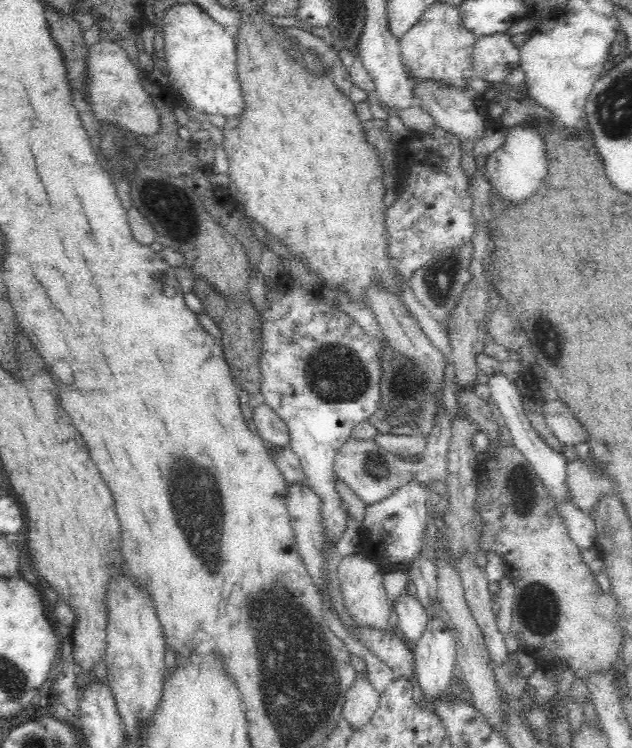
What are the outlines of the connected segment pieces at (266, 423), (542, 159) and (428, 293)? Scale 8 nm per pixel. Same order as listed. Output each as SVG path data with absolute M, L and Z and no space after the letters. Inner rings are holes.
M265 402L253 410L254 425L259 435L272 445L289 446L289 431L280 416Z
M521 123L512 128L508 128L506 140L503 145L494 152L487 155L487 162L478 173L482 173L490 181L493 195L500 194L512 202L524 200L542 182L546 174L546 156L544 156L544 142L540 138L539 132L527 123Z
M471 241L459 247L444 250L434 256L433 259L430 259L424 266L415 270L409 280L409 285L420 304L428 310L432 318L438 323L446 322L448 325L450 310L458 304L460 294L466 290L466 286L468 286L468 282L472 278L472 275L470 275L472 252L474 252L474 249Z

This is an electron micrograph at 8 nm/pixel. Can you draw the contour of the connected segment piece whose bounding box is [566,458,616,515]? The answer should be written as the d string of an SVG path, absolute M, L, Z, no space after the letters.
M586 458L566 463L566 485L568 485L569 499L580 507L586 515L597 500L614 492L614 480L606 476L594 476L592 473L597 464L589 464Z

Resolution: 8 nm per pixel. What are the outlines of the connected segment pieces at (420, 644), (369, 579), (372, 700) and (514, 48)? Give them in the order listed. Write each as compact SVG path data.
M438 615L429 620L423 636L415 642L413 648L417 682L415 686L419 700L425 706L428 706L428 700L431 702L434 697L441 695L450 684L450 679L453 677L452 670L454 670L455 666L455 642L455 633Z
M360 551L353 552L341 557L338 563L338 576L341 588L341 595L345 609L357 625L363 628L387 628L390 618L390 607L384 589L383 573L378 567L377 561L372 561L370 556L363 555Z
M358 674L346 693L343 718L352 725L352 729L359 729L372 718L378 701L379 694L373 684Z
M505 32L475 37L472 72L489 83L502 82L520 66L519 46Z

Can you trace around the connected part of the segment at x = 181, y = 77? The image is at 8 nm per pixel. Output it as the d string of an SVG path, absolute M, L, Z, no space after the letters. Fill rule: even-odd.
M194 1L174 3L165 11L166 14L160 21L162 30L158 45L161 55L165 58L169 78L174 82L185 102L184 107L189 112L222 114L225 118L241 115L241 112L245 110L245 101L237 73L236 43L232 30L215 22Z

